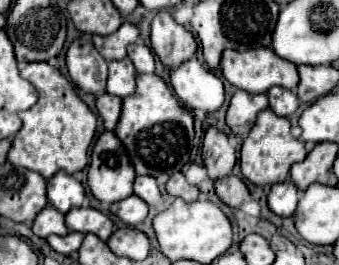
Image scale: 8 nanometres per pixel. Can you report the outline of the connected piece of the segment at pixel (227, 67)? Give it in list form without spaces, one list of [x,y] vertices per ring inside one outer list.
[[[252,48],[246,52],[236,52],[236,50],[226,50],[222,54],[222,74],[224,78],[240,88],[246,90],[250,94],[258,94],[258,92],[268,92],[272,86],[284,86],[290,90],[296,90],[298,86],[298,70],[292,62],[286,62],[284,58],[278,58],[274,54],[272,48]]]

